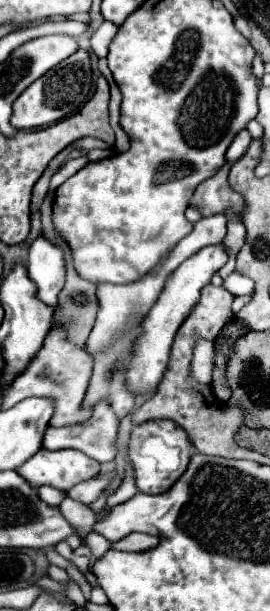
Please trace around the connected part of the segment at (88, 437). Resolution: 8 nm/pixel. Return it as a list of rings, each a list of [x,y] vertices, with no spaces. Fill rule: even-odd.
[[[102,400],[88,421],[66,427],[48,427],[44,433],[42,449],[78,449],[100,463],[108,463],[116,457],[118,451],[116,437],[118,417],[108,407],[107,401]]]

